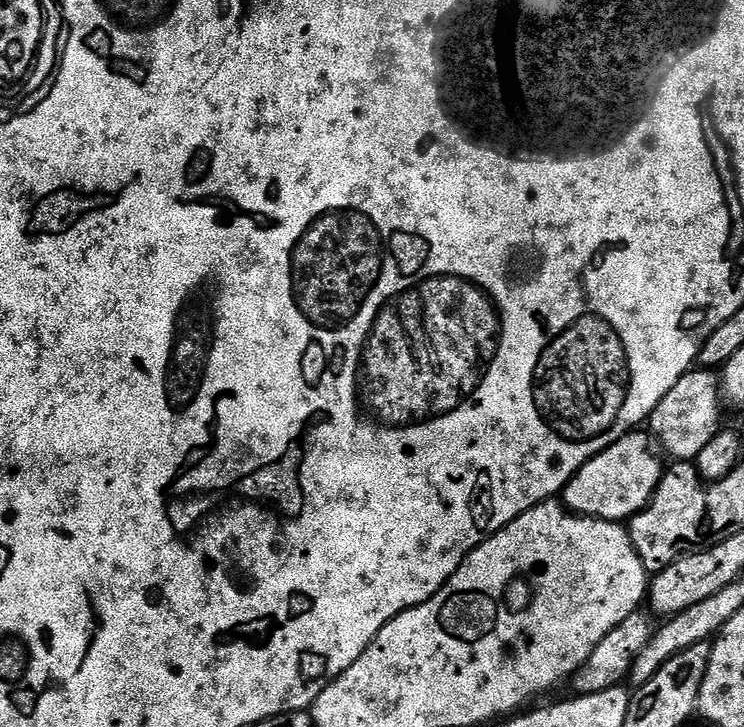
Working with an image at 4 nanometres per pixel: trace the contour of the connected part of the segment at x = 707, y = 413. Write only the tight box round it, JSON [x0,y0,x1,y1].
[646,370,722,462]

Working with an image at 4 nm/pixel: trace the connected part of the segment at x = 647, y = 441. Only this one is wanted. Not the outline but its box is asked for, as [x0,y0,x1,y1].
[562,430,666,522]

